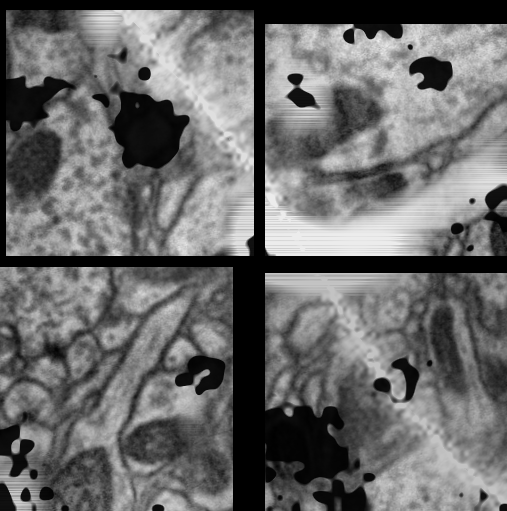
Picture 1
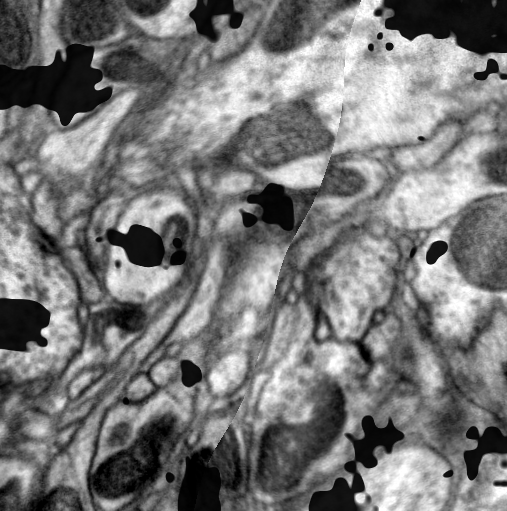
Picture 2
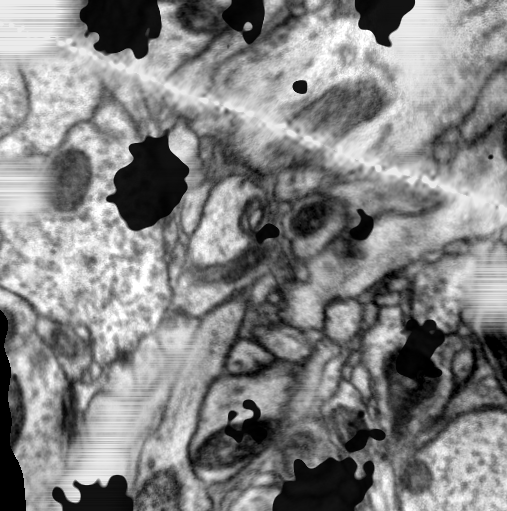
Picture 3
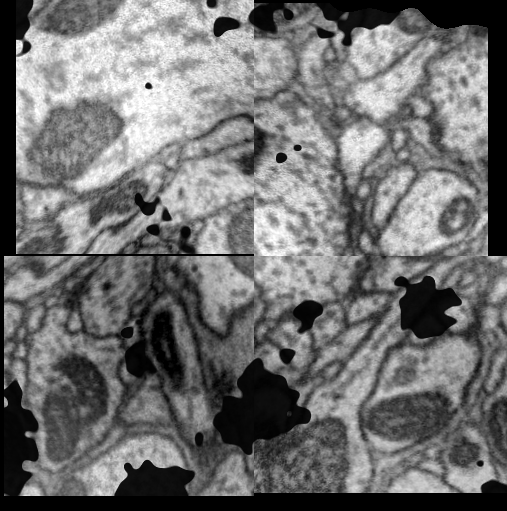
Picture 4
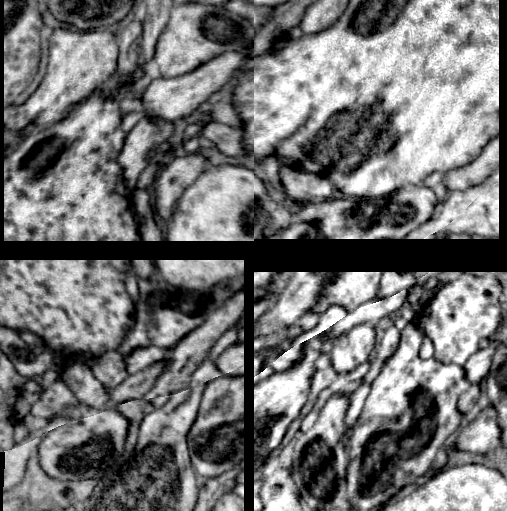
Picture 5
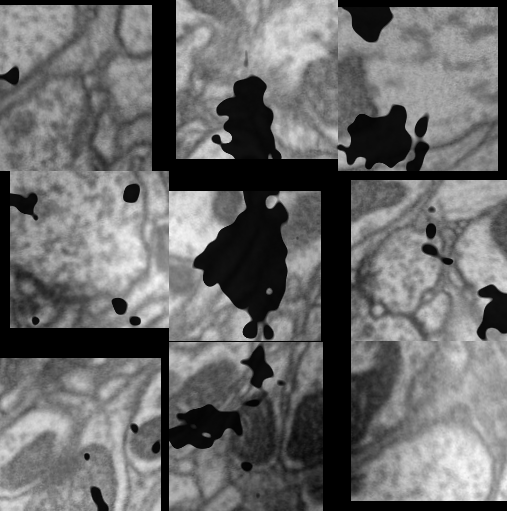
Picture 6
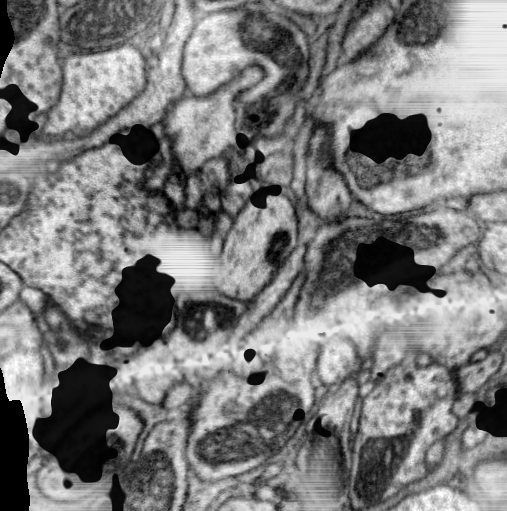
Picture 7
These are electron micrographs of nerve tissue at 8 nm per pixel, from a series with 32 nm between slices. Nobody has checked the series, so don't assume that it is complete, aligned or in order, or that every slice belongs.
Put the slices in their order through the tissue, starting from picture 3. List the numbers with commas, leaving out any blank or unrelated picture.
3, 1, 4, 5, 2, 6, 7

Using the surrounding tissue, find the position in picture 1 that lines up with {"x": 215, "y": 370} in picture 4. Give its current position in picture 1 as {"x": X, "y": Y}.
{"x": 492, "y": 367}

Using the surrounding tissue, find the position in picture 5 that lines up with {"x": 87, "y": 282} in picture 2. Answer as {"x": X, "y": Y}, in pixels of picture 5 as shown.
{"x": 148, "y": 232}

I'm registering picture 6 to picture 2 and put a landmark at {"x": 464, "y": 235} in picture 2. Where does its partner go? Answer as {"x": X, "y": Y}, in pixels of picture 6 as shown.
{"x": 504, "y": 223}

